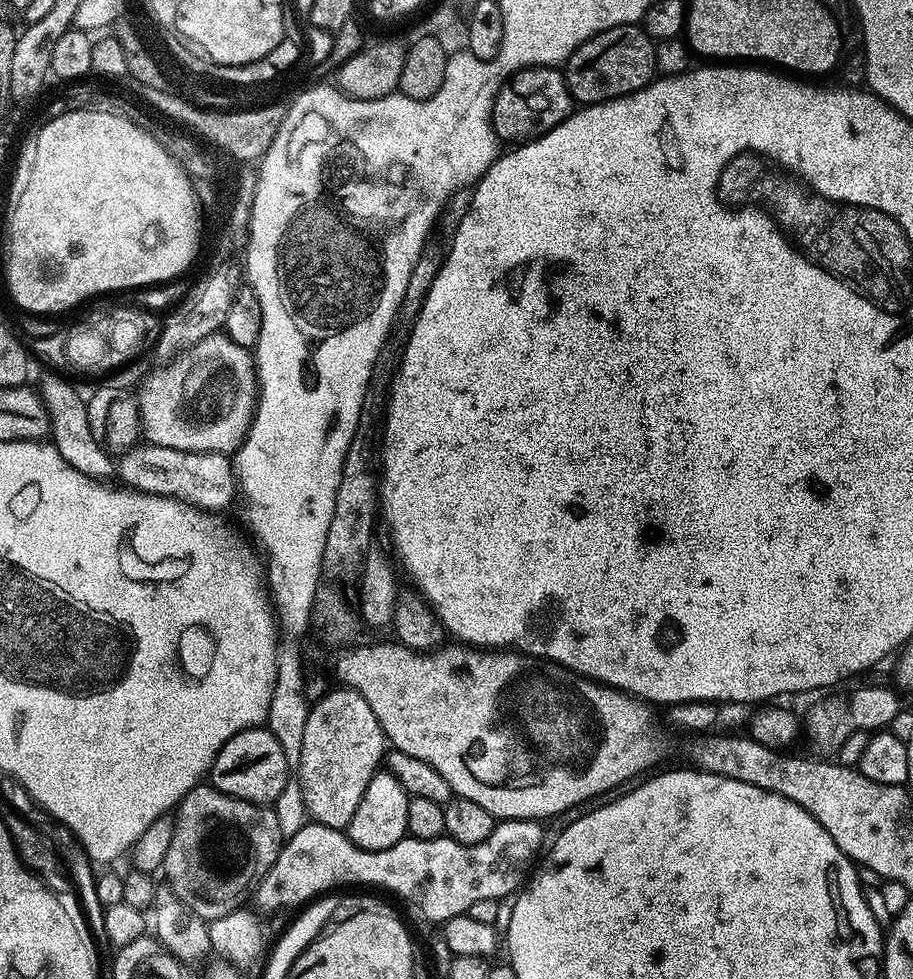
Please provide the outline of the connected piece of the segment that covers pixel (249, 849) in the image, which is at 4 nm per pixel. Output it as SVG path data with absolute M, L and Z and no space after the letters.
M201 782L195 788L191 788L187 794L182 797L180 803L174 809L174 819L172 820L172 837L170 838L170 848L166 850L166 858L164 859L164 867L162 876L165 876L167 887L179 898L182 903L191 910L195 916L202 918L205 922L211 922L222 918L231 912L239 912L245 907L244 899L251 897L255 893L256 887L262 882L262 878L266 878L266 874L270 870L270 866L274 866L274 862L280 853L280 846L284 843L285 837L282 830L278 826L278 818L276 817L275 807L267 804L251 804L245 800L239 800L233 796L227 796L224 792L219 792L217 788L209 786L207 783Z

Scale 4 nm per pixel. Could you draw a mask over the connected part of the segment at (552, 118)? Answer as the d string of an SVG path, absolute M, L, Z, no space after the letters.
M559 67L523 68L522 71L509 76L498 90L492 111L492 125L497 140L513 140L511 143L519 146L554 130L554 126L561 124L573 111L574 101L568 92L568 83L564 81L563 71Z

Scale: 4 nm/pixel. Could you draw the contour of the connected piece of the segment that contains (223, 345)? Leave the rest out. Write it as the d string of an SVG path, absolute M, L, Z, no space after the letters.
M219 331L175 353L165 364L168 364L165 368L160 368L145 378L140 394L138 392L143 439L149 444L187 452L235 453L248 437L248 427L256 416L258 377L253 353L238 346L238 342Z

